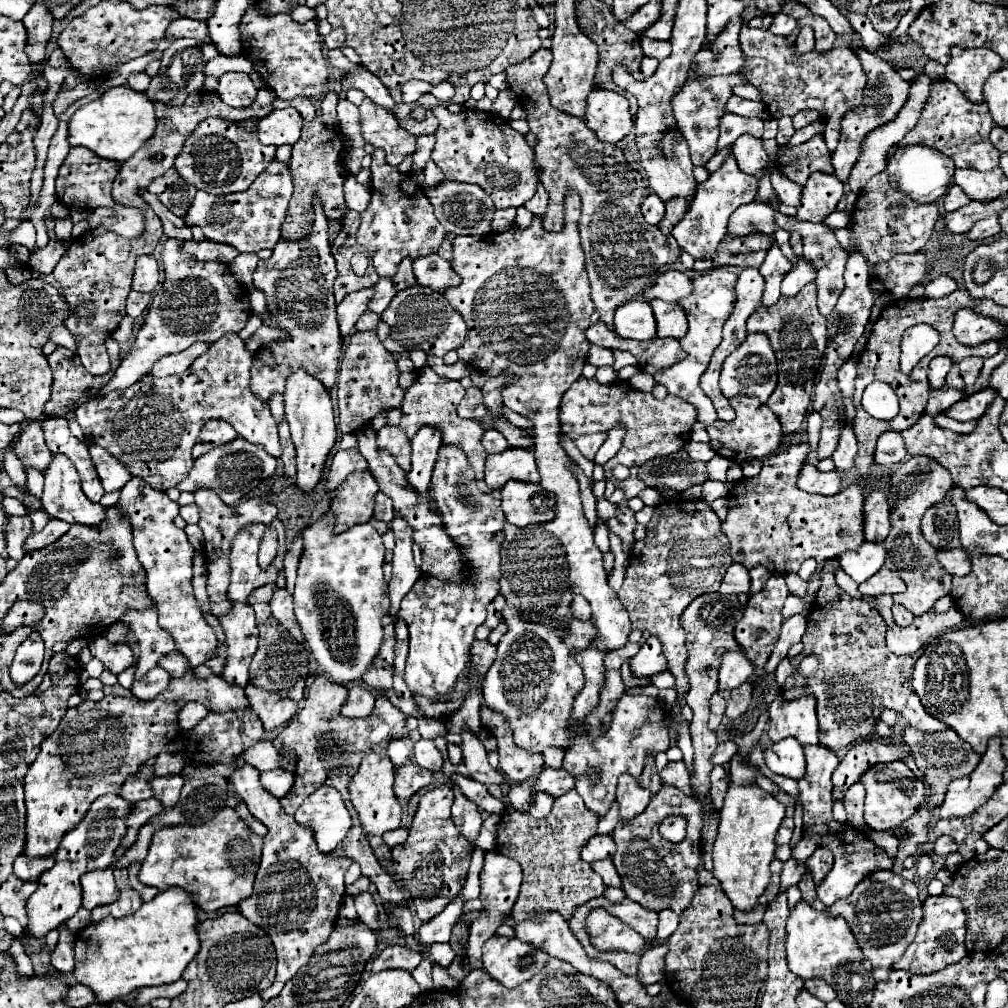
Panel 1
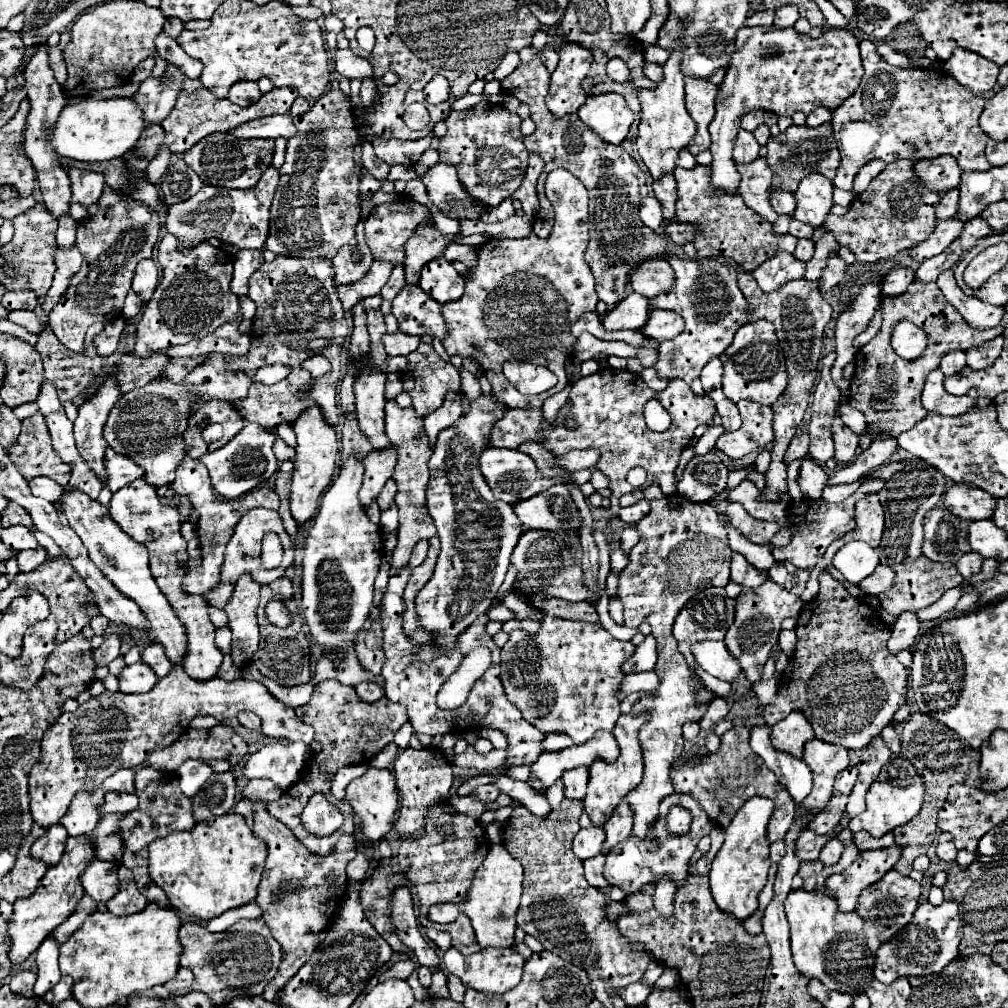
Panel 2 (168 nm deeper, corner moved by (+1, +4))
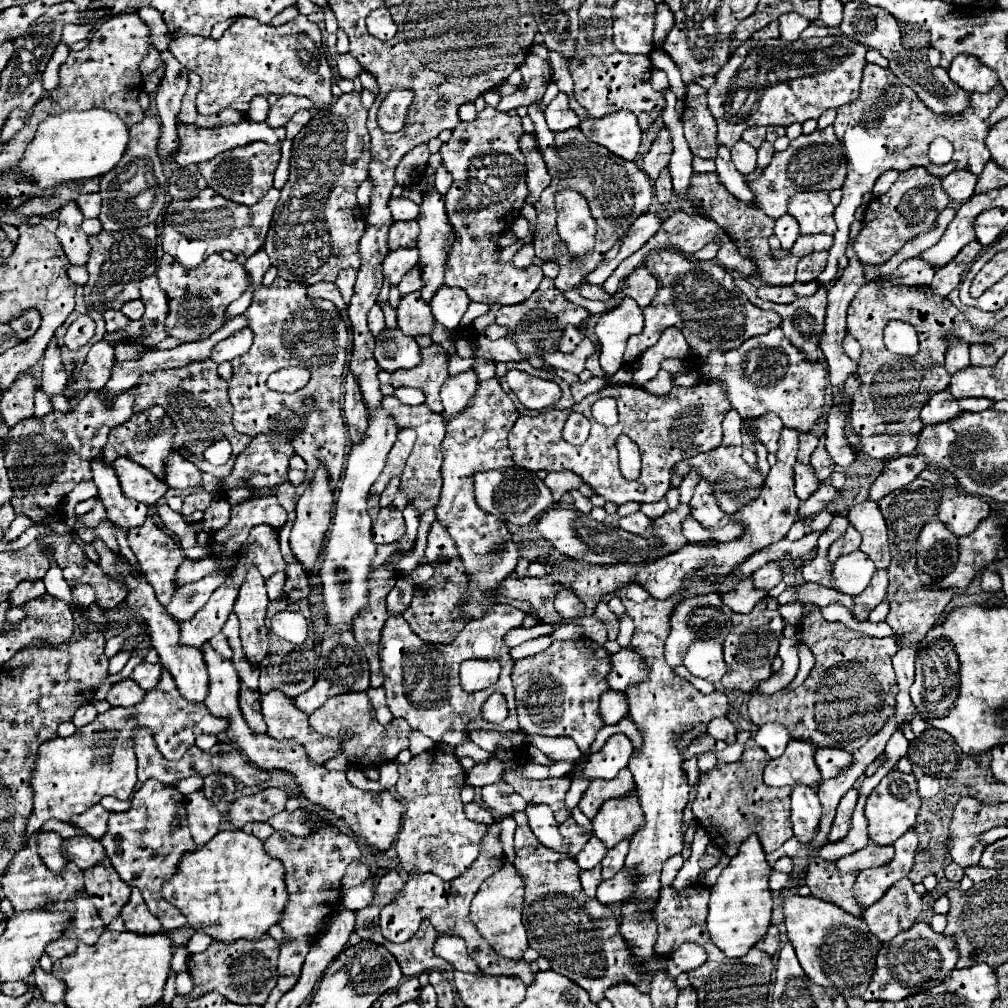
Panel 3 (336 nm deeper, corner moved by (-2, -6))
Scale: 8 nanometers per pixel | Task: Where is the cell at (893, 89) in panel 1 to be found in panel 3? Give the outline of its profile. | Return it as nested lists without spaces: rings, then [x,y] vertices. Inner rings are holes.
[[[867,64],[863,70],[861,80],[861,94],[853,104],[845,104],[837,110],[837,118],[833,122],[837,140],[845,146],[847,156],[847,178],[843,184],[843,200],[835,208],[835,222],[837,232],[833,234],[835,244],[829,248],[829,260],[825,270],[819,274],[817,282],[823,286],[829,286],[835,282],[839,274],[839,258],[845,256],[847,242],[849,242],[849,226],[855,220],[853,214],[857,206],[861,204],[861,198],[865,192],[871,192],[875,180],[887,172],[887,170],[907,170],[913,166],[931,166],[928,149],[935,136],[947,138],[953,148],[953,160],[945,166],[933,166],[933,176],[941,178],[949,172],[963,168],[975,176],[981,176],[985,162],[991,158],[985,136],[989,132],[989,116],[995,110],[995,106],[1001,102],[1005,94],[1005,88],[997,86],[987,94],[971,94],[969,106],[961,114],[935,114],[928,109],[919,96],[905,84],[899,82],[899,78],[891,72],[891,68],[881,68],[877,64]]]

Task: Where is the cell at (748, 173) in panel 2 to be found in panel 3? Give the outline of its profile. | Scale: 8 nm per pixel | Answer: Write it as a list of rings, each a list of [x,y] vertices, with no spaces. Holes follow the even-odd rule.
[[[719,148],[717,158],[715,158],[715,164],[717,164],[717,170],[715,172],[719,174],[719,180],[723,182],[723,186],[733,196],[737,196],[739,200],[755,206],[755,192],[749,188],[749,182],[745,180],[745,176],[733,166],[733,160],[729,156],[729,150]]]

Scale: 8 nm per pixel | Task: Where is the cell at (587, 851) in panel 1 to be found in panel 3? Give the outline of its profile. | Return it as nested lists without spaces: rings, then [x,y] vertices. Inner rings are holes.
[[[591,836],[589,842],[583,846],[583,850],[577,854],[577,864],[581,870],[589,870],[597,866],[605,858],[605,854],[607,854],[607,846],[599,838]]]

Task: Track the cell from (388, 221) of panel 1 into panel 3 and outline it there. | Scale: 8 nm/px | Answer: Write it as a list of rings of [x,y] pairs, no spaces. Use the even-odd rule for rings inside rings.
[[[405,220],[405,222],[393,222],[387,234],[389,252],[395,252],[399,248],[413,248],[417,244],[419,236],[419,224],[417,220]]]

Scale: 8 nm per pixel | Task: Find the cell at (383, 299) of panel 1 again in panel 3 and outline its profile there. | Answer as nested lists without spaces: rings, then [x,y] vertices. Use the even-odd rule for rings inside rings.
[[[417,266],[411,268],[411,270],[403,276],[403,280],[399,282],[397,288],[399,288],[401,296],[405,296],[405,294],[409,294],[409,292],[417,292],[417,290],[421,290],[421,274],[417,272]]]

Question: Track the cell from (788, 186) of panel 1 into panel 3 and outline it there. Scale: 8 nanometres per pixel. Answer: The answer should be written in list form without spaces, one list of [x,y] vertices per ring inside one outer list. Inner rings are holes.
[[[789,214],[781,216],[777,222],[775,222],[775,236],[781,240],[781,248],[783,250],[789,250],[797,236],[799,236],[799,226],[797,226],[797,220]]]

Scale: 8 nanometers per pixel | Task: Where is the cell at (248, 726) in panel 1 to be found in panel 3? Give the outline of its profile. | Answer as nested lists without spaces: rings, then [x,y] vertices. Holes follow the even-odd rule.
[[[241,684],[239,690],[239,708],[243,712],[243,718],[247,720],[249,728],[257,734],[265,732],[265,722],[261,716],[261,706],[259,706],[259,692],[249,690],[245,684]]]

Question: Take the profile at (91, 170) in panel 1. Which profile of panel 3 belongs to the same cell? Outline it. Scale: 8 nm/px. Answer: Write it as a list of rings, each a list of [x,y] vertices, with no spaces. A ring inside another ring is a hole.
[[[95,192],[95,194],[79,194],[79,198],[75,202],[81,208],[85,218],[97,218],[99,216],[99,210],[101,210],[99,192]]]

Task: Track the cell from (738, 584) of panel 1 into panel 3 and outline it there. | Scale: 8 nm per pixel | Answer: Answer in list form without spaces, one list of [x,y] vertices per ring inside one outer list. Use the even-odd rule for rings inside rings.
[[[769,562],[769,564],[761,566],[759,570],[755,570],[755,572],[751,574],[751,580],[753,580],[753,586],[755,586],[755,588],[769,592],[773,586],[777,586],[777,584],[783,580],[783,576],[781,576],[781,566],[775,564],[775,562]]]

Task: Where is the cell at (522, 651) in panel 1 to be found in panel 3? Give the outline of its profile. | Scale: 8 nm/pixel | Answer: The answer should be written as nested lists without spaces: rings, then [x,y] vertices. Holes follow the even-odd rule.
[[[555,640],[545,652],[517,660],[511,672],[517,716],[521,732],[525,734],[543,734],[543,736],[571,736],[583,754],[589,754],[591,744],[597,732],[605,726],[599,714],[601,694],[609,690],[607,676],[611,672],[611,654],[593,640]]]

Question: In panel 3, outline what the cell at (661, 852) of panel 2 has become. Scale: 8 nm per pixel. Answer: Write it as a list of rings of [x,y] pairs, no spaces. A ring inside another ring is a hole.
[[[621,868],[611,880],[603,880],[597,888],[597,900],[601,904],[615,904],[625,902],[629,896],[633,896],[637,888],[637,876],[629,872],[629,868]]]

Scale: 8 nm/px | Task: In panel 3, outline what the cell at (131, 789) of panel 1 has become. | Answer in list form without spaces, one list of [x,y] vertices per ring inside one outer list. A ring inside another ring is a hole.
[[[95,804],[93,808],[89,808],[87,812],[83,812],[81,816],[71,816],[69,822],[73,822],[75,826],[83,828],[89,836],[93,838],[101,838],[105,832],[107,832],[107,822],[109,822],[109,812],[101,806],[101,804]]]

